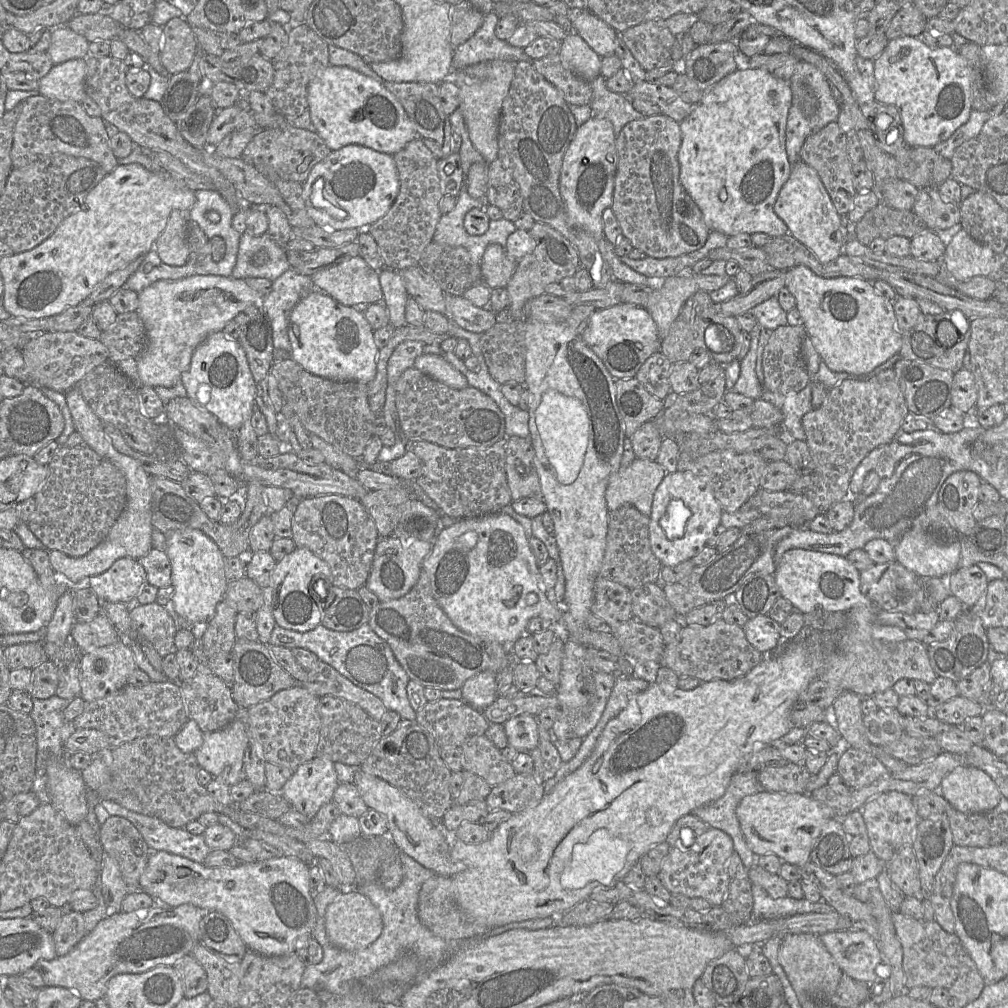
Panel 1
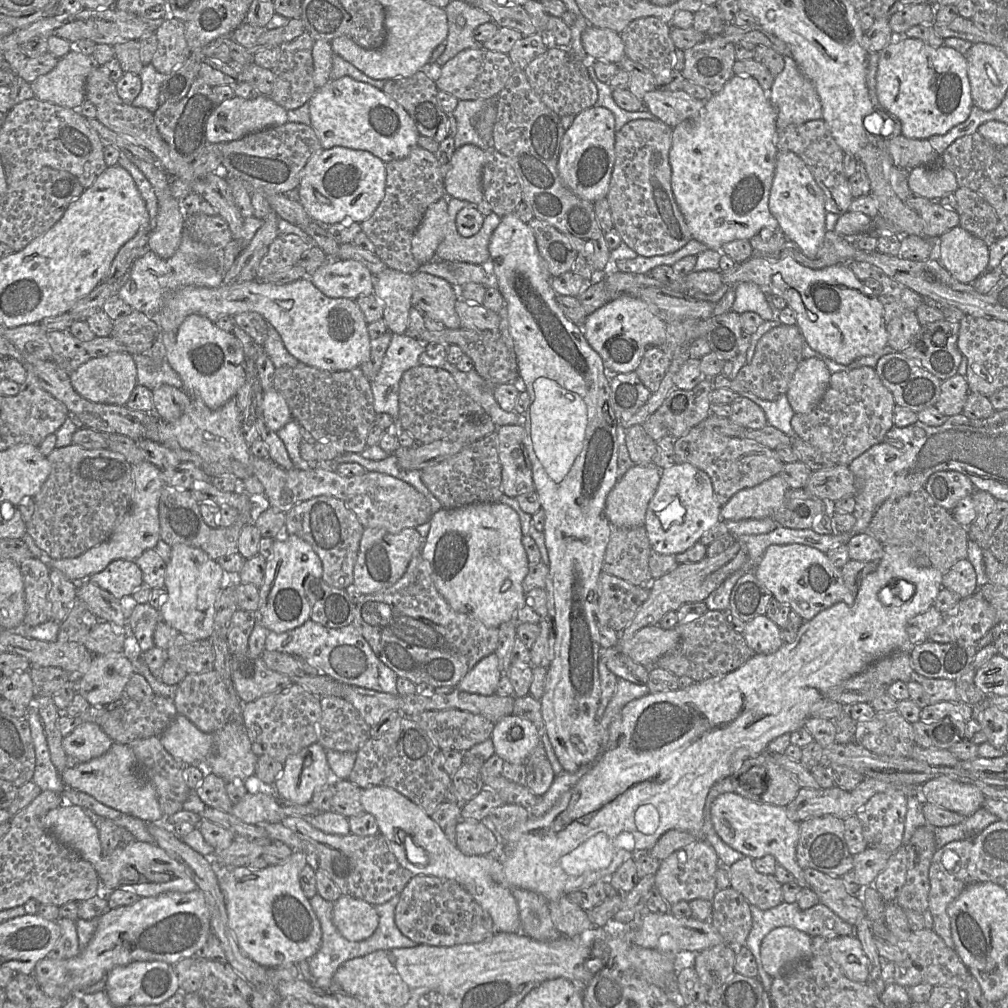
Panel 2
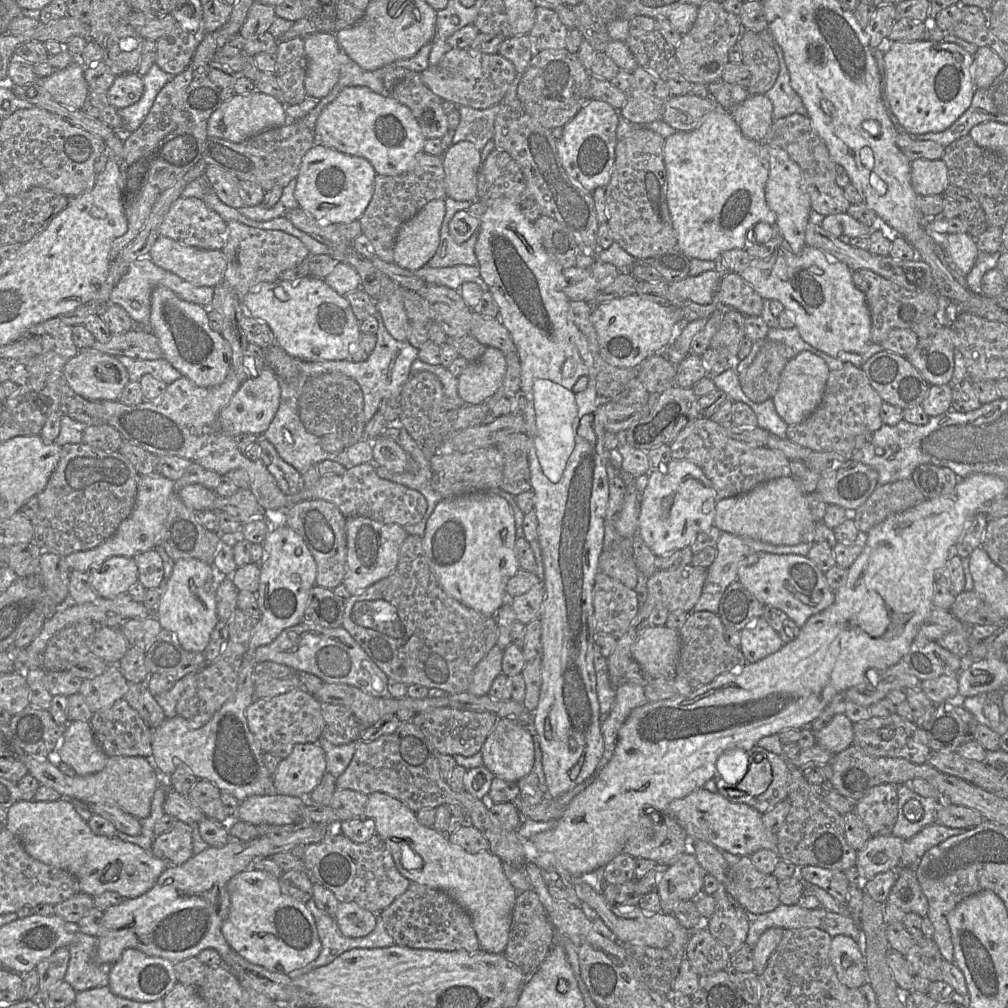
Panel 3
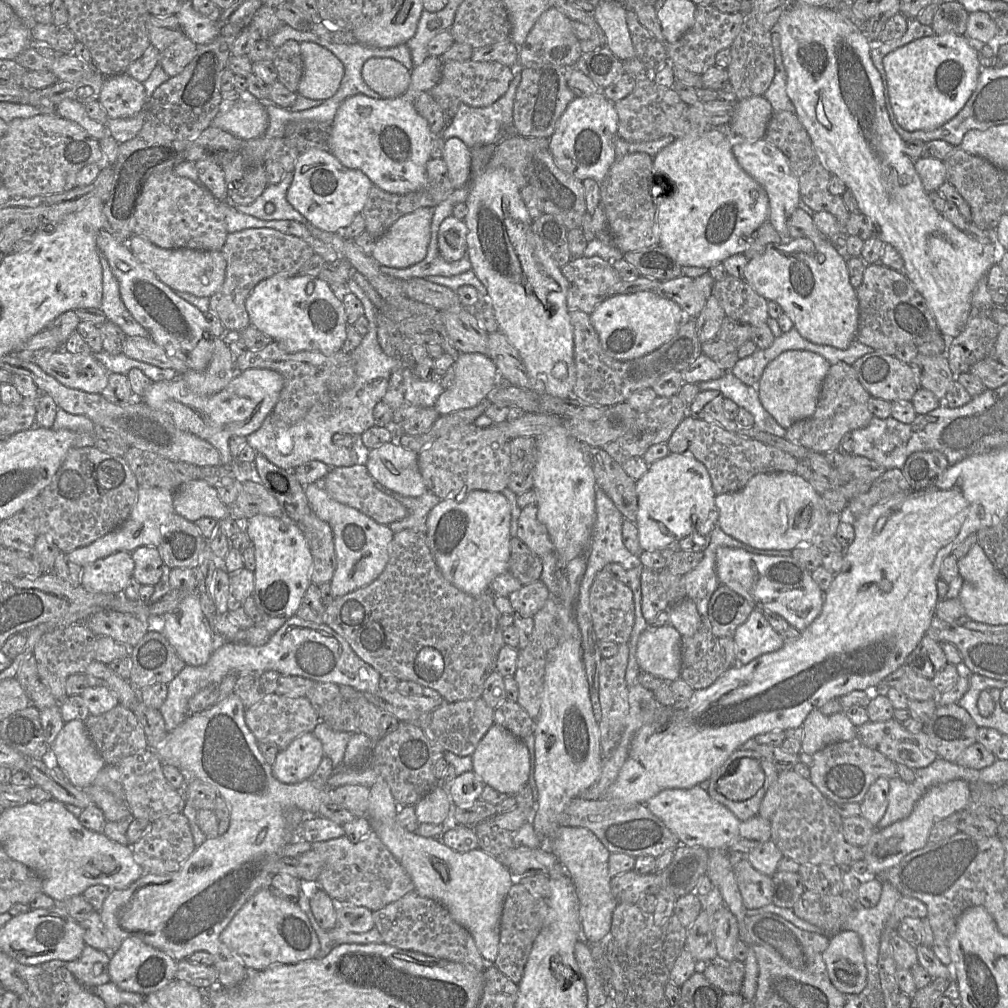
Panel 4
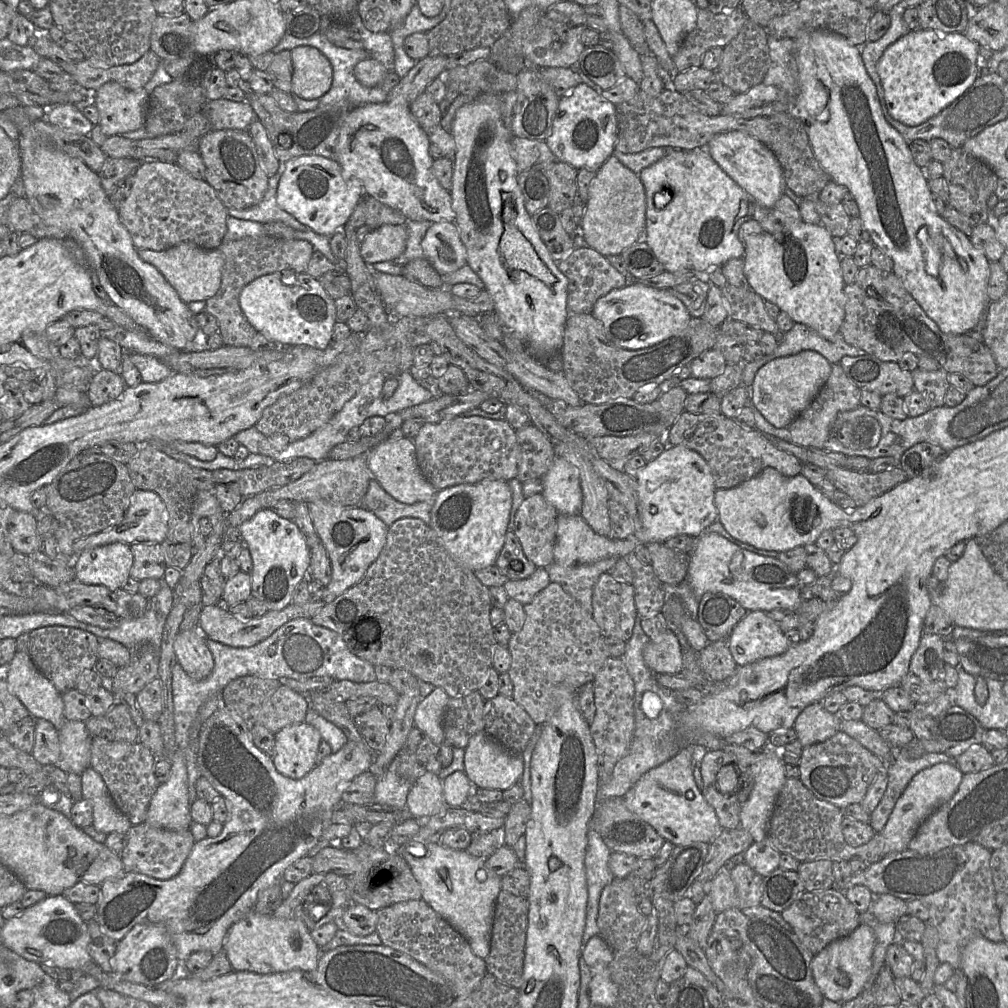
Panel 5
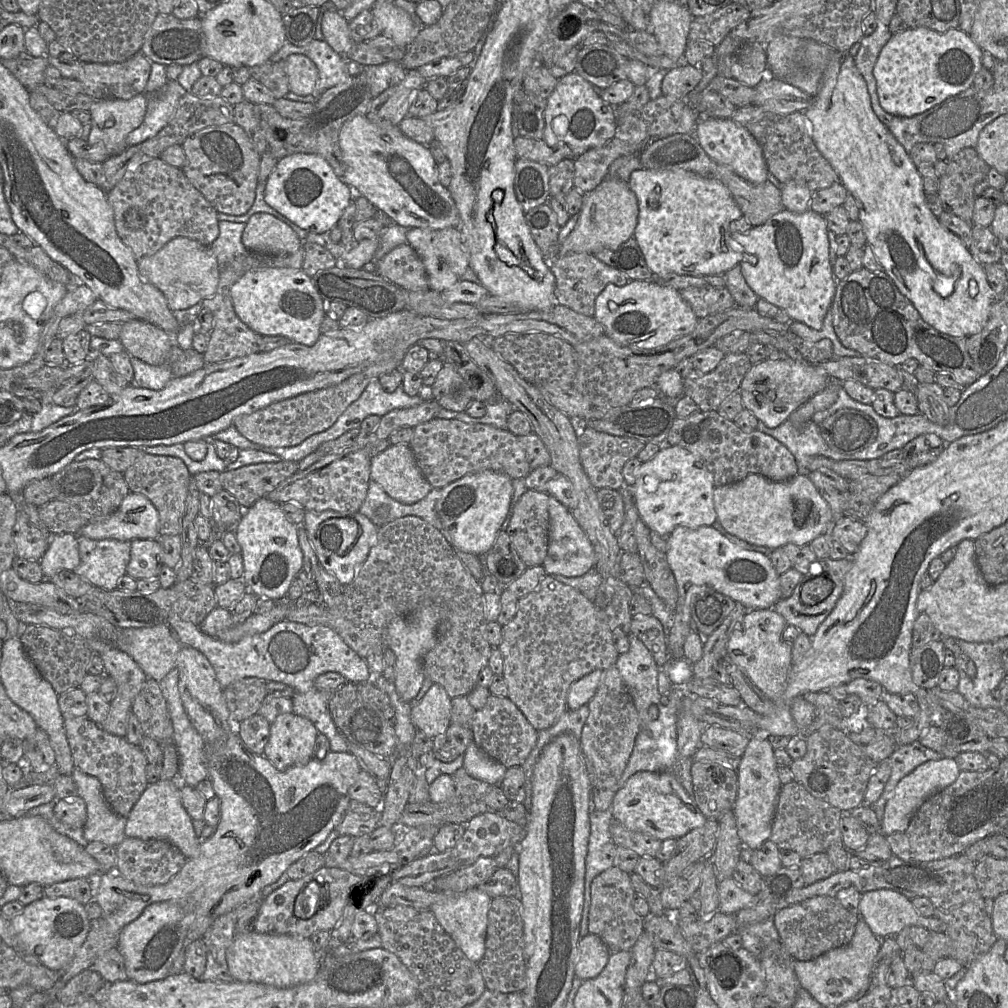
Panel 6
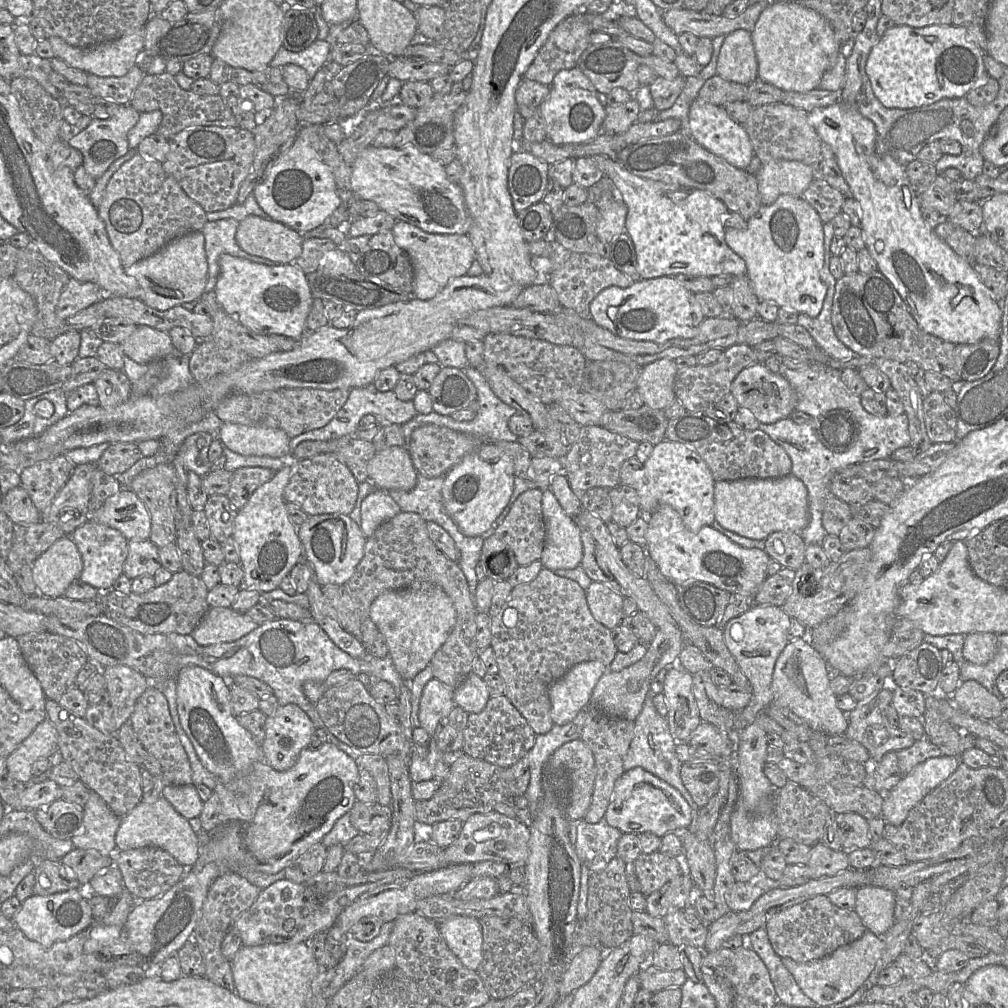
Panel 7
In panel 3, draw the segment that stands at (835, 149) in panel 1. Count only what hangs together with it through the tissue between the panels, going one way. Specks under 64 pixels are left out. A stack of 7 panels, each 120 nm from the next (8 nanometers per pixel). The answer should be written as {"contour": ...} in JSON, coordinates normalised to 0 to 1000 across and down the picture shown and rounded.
{"contour":[[[788,112],[768,119],[758,141],[779,150],[794,166],[806,208],[816,214],[840,210],[844,201],[839,196],[837,188],[829,183],[830,163],[824,157],[818,141],[809,130],[802,115]]]}

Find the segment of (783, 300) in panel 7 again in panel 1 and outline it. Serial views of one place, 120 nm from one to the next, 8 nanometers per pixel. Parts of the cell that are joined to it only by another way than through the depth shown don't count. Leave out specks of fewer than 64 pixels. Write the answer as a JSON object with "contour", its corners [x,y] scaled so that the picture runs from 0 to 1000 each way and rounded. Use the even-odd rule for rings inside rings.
{"contour":[[[792,263],[780,268],[779,285],[789,295],[800,333],[825,368],[863,370],[892,351],[896,331],[889,324],[886,299],[874,294],[865,280],[849,275],[815,276]],[[671,273],[659,277],[655,287],[649,287],[644,295],[641,308],[645,311],[659,336],[674,313],[681,299],[693,289],[704,291],[716,286],[725,277],[719,273]]]}

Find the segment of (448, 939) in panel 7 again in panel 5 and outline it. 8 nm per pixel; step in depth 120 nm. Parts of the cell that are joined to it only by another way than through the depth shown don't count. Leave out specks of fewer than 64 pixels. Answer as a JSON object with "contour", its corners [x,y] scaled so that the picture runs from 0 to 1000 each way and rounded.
{"contour":[[[427,836],[423,848],[415,851],[403,845],[402,839],[385,838],[397,846],[419,882],[419,892],[445,915],[464,934],[470,946],[482,951],[486,944],[490,903],[497,884],[497,870],[481,859],[483,851],[468,849],[462,843],[450,843]]]}

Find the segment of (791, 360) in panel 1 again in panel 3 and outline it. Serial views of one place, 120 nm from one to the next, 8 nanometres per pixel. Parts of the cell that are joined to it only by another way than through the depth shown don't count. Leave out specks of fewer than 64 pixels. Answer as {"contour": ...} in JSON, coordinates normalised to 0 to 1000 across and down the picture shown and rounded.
{"contour":[[[760,339],[744,363],[732,371],[736,387],[749,400],[766,396],[781,359],[777,341]]]}

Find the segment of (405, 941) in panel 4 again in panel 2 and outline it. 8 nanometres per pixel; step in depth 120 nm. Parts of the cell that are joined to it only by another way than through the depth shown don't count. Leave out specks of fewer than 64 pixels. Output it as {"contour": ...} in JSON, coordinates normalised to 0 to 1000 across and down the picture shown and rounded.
{"contour":[[[422,868],[411,869],[397,886],[392,916],[409,934],[428,938],[475,936],[491,927],[487,909],[459,879],[450,873]]]}

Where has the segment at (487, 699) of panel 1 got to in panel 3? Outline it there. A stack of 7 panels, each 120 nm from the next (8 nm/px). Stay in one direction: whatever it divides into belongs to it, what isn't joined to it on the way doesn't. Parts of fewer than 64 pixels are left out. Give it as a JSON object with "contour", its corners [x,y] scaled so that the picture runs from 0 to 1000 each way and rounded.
{"contour":[[[493,639],[474,657],[469,665],[469,669],[463,687],[471,689],[483,689],[490,674],[498,668],[499,644]]]}

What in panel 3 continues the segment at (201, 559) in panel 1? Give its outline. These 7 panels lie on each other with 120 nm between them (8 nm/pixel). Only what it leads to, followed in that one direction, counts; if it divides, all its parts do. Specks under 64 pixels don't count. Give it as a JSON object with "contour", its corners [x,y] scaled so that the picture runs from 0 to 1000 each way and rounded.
{"contour":[[[193,554],[174,557],[171,569],[151,609],[157,614],[161,624],[172,628],[178,639],[186,646],[201,647],[216,617],[210,577],[211,564],[208,560]]]}

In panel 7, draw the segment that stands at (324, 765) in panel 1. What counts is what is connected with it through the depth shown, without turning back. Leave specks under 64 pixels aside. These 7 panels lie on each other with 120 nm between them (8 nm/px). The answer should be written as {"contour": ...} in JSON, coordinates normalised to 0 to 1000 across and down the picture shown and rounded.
{"contour":[[[294,698],[278,699],[263,715],[263,731],[258,741],[261,754],[274,765],[290,761],[300,744],[307,742],[313,721],[306,709]]]}

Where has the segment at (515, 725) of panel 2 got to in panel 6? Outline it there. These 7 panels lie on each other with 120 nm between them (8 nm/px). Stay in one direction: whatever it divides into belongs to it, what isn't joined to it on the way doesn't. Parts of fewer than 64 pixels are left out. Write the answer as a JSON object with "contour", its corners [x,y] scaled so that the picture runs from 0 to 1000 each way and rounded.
{"contour":[[[469,735],[460,747],[459,761],[469,772],[495,780],[503,765],[500,759],[484,751]]]}

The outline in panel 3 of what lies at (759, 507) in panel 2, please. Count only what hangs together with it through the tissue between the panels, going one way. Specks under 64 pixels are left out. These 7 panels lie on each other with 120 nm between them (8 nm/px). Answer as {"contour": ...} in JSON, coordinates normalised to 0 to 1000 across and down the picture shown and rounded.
{"contour":[[[786,472],[757,478],[745,487],[710,498],[708,522],[716,528],[740,532],[767,541],[807,538],[809,522],[800,490]]]}

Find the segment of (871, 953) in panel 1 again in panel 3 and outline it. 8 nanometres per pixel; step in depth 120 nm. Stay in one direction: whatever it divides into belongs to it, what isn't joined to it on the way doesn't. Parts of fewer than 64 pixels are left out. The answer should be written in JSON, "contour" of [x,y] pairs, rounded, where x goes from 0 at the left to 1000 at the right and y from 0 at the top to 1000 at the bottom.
{"contour":[[[825,930],[822,944],[832,973],[842,980],[853,980],[860,974],[860,962],[853,938],[844,930]]]}

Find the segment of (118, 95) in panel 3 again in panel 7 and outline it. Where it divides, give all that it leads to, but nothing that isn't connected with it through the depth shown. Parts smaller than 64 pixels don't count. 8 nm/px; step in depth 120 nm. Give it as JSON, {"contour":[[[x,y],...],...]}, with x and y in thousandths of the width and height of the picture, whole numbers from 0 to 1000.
{"contour":[[[128,103],[118,104],[107,118],[91,118],[86,127],[66,140],[69,145],[80,151],[81,165],[93,178],[98,178],[114,159],[128,150],[126,133],[136,123],[138,115],[139,112]]]}

